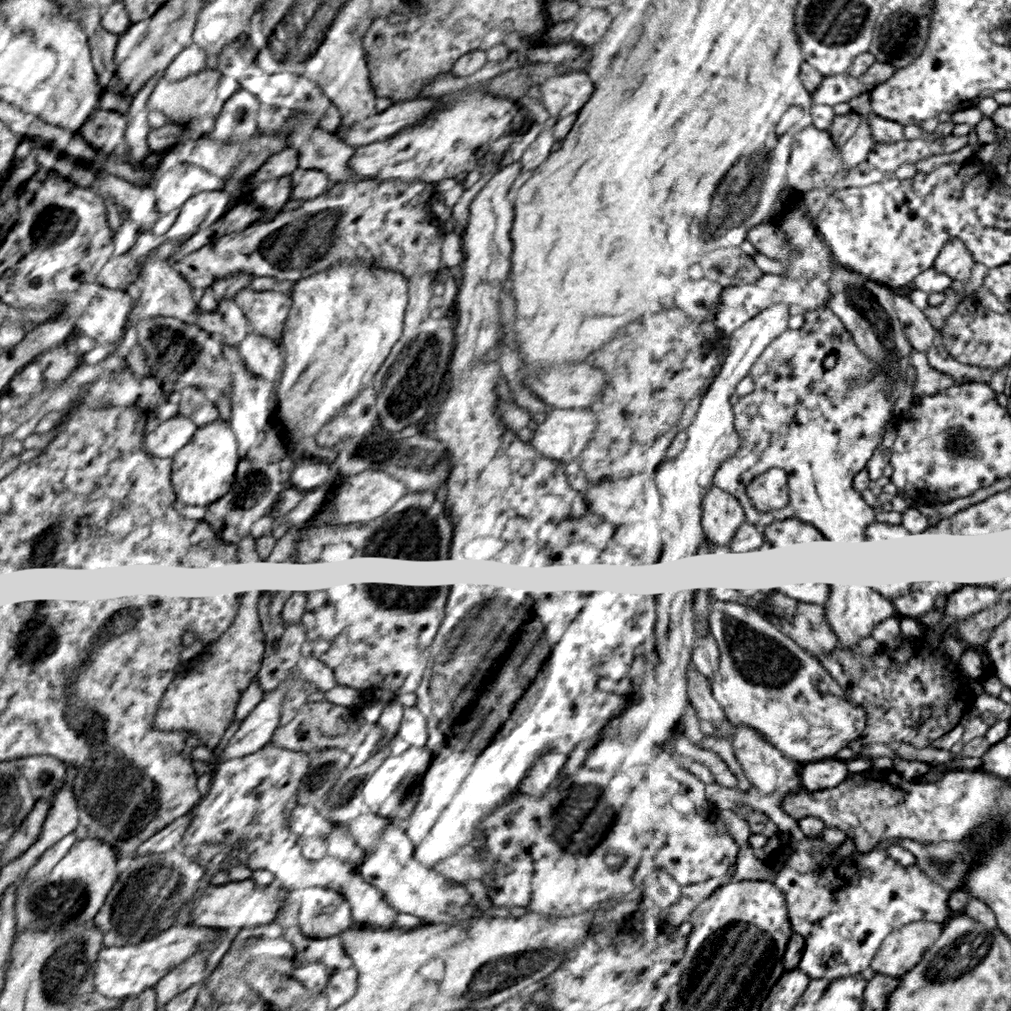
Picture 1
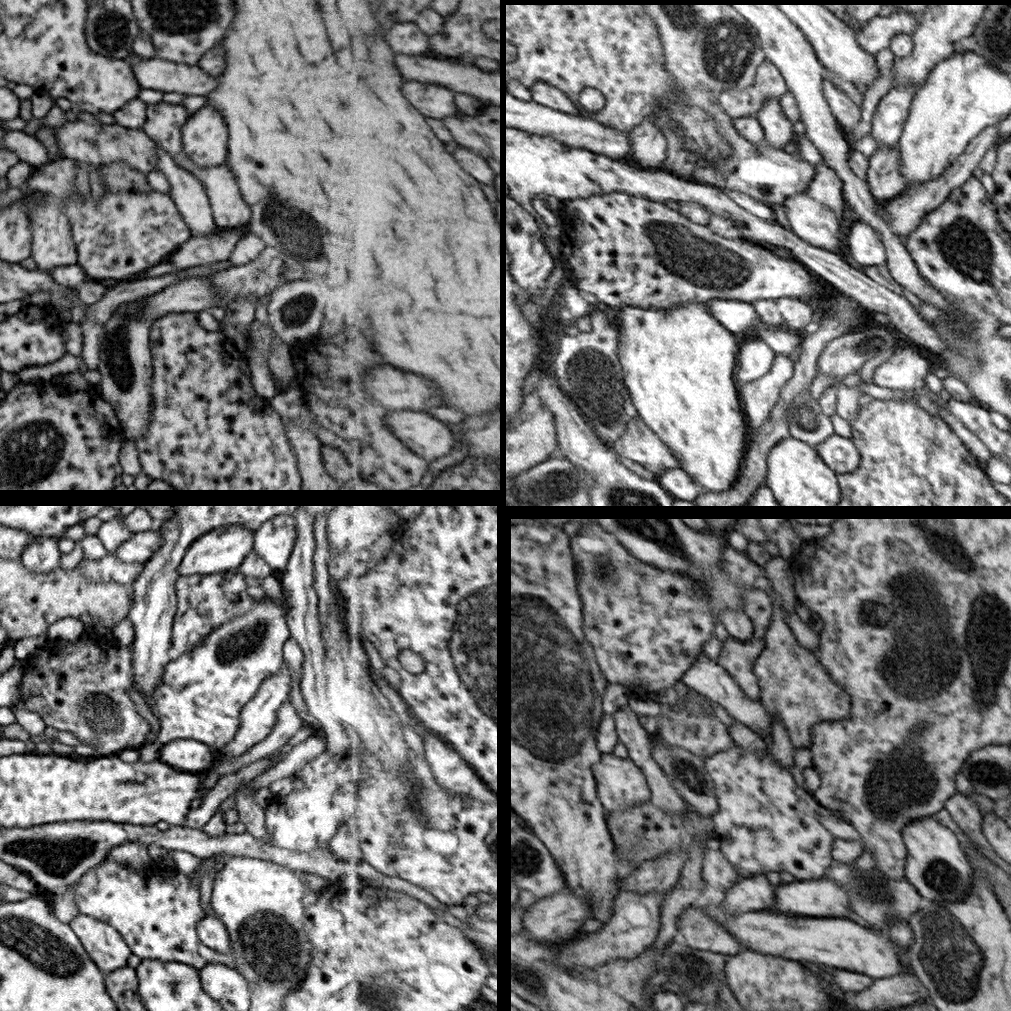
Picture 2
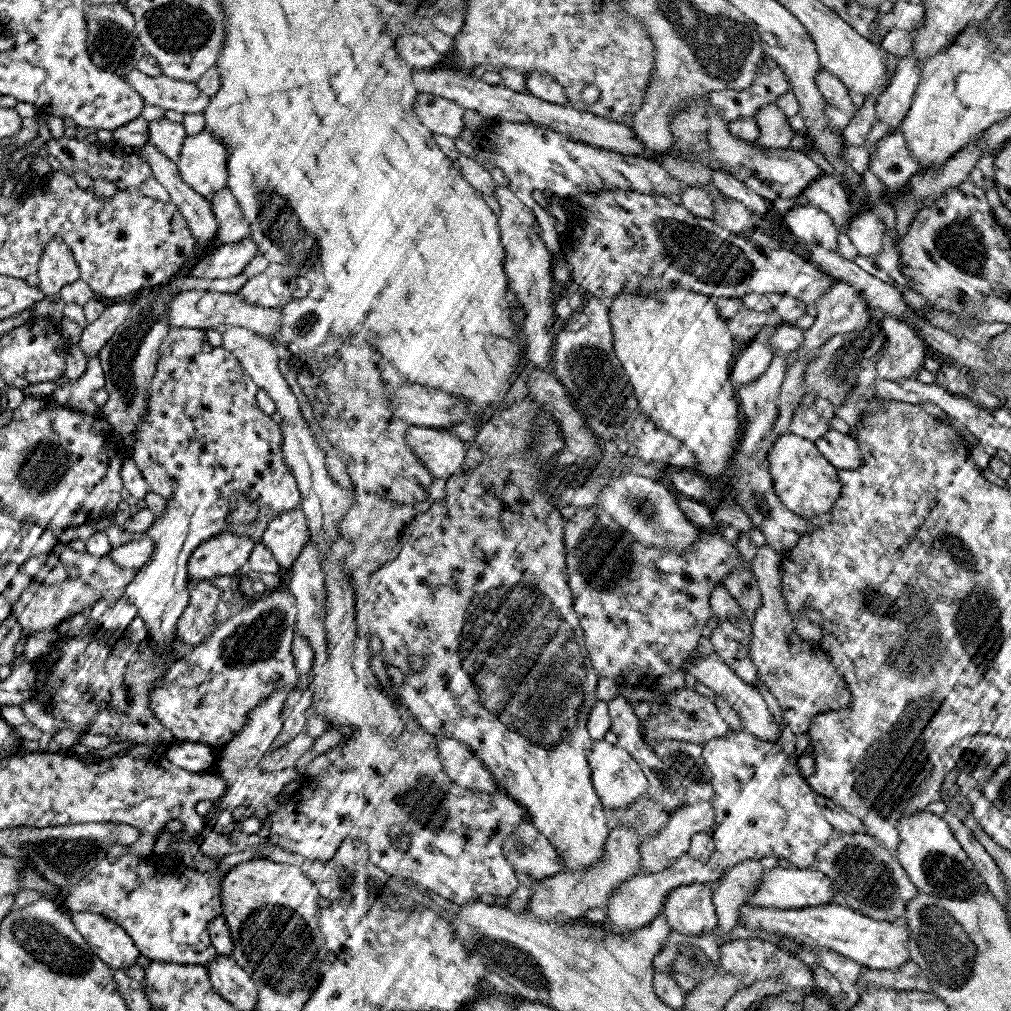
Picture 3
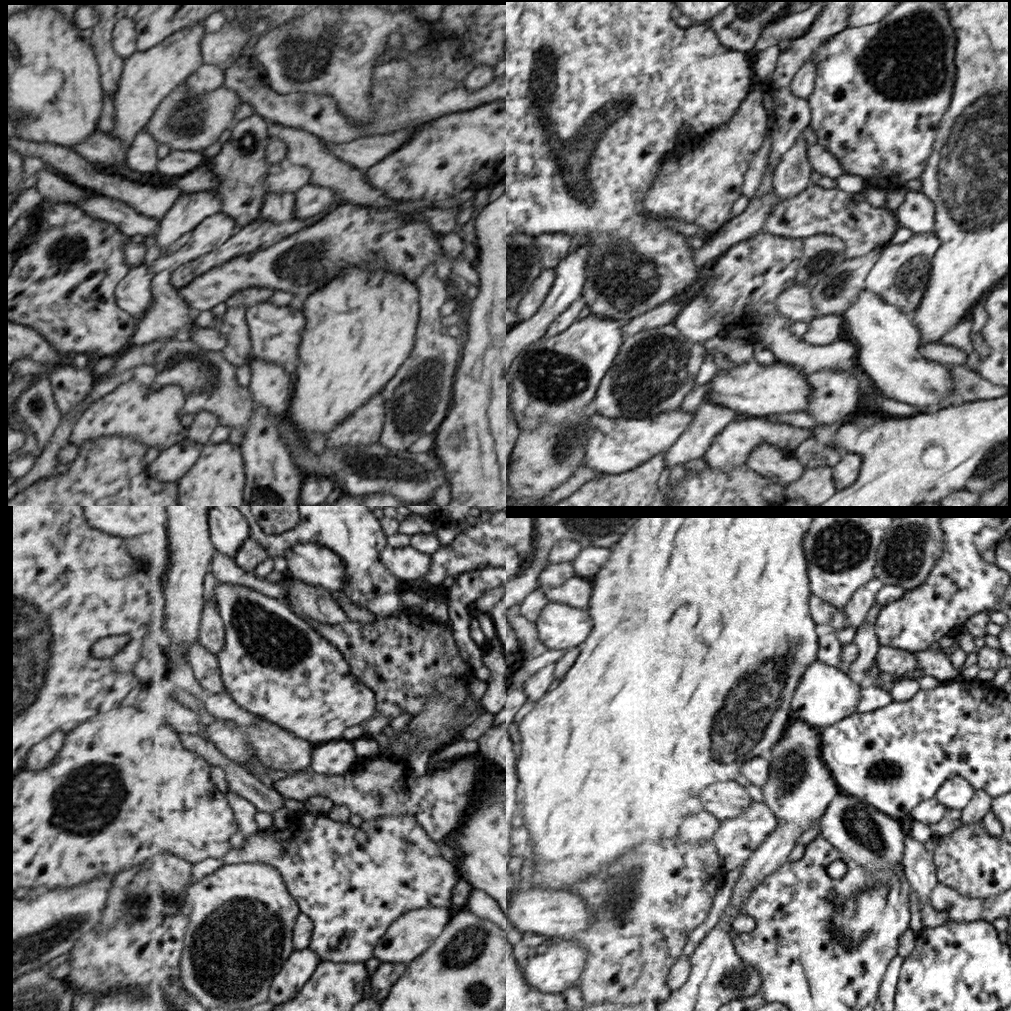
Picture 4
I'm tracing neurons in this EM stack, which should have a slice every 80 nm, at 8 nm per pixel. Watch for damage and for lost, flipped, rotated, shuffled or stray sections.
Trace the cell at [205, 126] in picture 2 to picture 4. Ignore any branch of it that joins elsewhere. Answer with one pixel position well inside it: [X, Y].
[825, 695]

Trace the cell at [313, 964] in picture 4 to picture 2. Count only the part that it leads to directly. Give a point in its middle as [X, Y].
[227, 987]

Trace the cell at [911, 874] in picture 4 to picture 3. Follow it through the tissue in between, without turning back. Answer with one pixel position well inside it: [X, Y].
[94, 336]

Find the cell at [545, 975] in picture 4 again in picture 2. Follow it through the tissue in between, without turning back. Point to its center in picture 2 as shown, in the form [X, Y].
[431, 438]

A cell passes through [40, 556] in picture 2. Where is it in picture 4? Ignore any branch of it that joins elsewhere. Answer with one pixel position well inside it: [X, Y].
[468, 587]

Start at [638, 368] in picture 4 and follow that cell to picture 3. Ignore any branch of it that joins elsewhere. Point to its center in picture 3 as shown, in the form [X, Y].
[870, 879]

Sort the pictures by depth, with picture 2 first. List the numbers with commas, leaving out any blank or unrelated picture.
2, 3, 1, 4

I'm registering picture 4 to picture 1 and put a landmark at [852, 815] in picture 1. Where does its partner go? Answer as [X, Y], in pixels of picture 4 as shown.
[358, 798]

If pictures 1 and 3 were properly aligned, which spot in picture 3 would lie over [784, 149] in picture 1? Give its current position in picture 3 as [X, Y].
[225, 162]

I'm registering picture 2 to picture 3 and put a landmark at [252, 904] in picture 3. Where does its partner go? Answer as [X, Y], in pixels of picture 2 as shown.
[243, 904]

